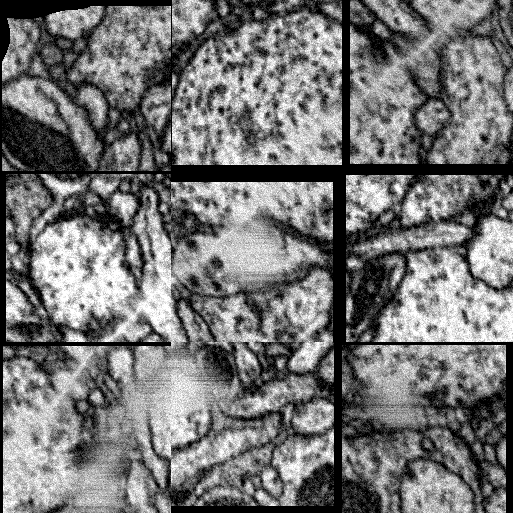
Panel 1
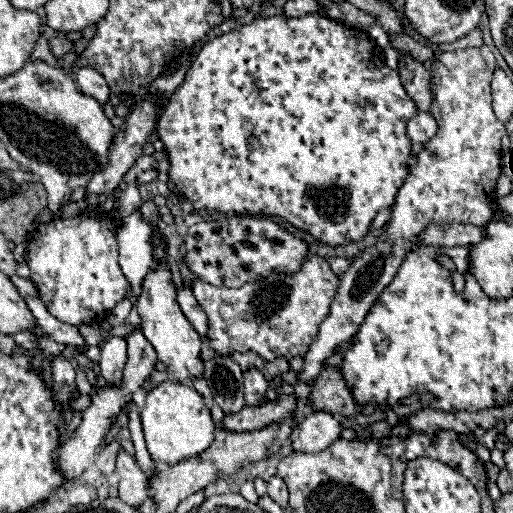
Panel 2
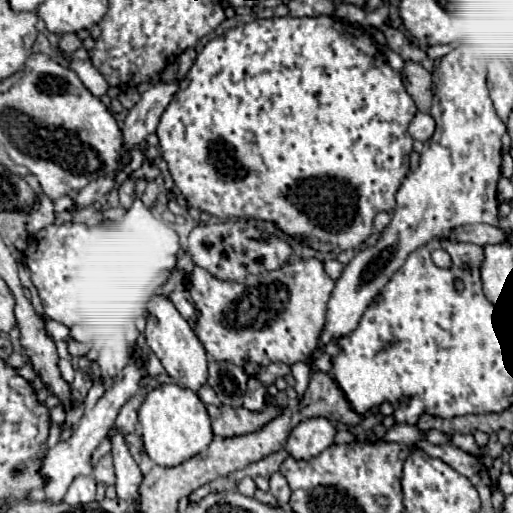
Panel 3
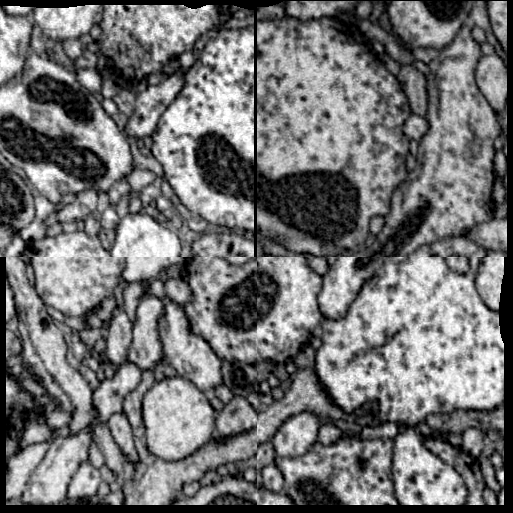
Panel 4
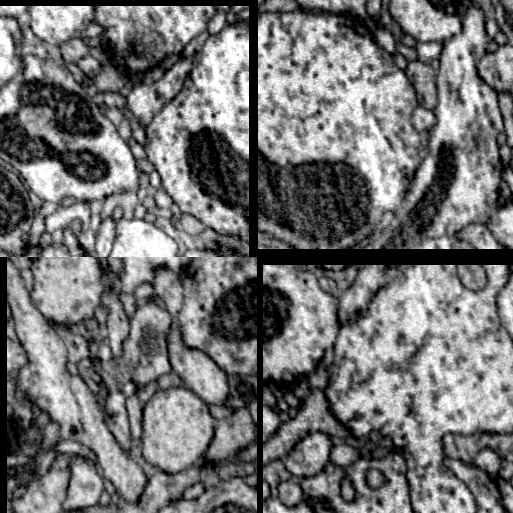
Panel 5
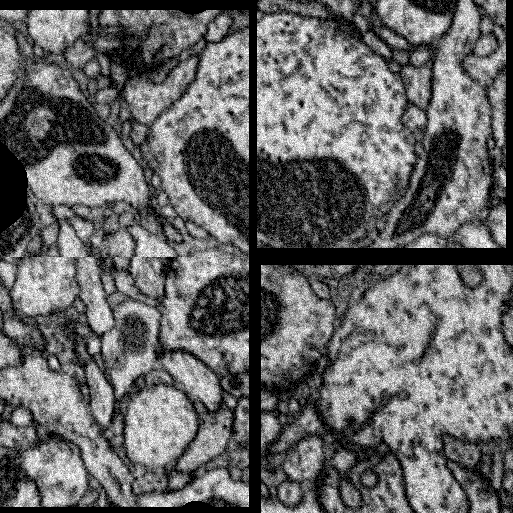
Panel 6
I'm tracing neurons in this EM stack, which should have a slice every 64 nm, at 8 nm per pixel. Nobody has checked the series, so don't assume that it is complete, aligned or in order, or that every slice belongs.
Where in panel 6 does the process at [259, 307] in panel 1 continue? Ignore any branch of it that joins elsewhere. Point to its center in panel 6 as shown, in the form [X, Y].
[240, 312]

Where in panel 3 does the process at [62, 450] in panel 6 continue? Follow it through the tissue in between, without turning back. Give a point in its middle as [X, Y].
[82, 491]

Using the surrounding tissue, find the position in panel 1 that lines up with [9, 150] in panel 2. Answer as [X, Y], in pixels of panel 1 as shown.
[7, 160]

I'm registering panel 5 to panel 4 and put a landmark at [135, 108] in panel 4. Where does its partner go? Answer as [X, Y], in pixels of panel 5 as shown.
[130, 109]

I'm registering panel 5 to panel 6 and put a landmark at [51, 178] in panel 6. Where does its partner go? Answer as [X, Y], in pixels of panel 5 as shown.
[51, 173]

